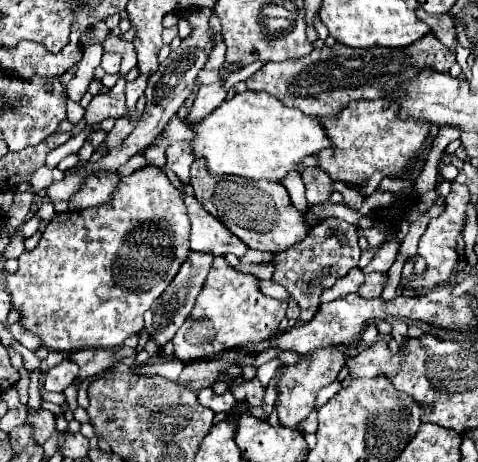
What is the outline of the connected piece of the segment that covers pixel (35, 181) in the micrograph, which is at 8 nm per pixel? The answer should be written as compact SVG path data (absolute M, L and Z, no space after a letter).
M46 165L40 167L34 172L30 182L32 185L32 191L38 194L39 190L47 188L53 182L52 170Z

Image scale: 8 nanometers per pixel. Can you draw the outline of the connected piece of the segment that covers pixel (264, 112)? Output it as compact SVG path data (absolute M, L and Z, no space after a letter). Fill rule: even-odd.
M242 92L236 94L232 100L222 102L220 108L214 110L208 118L202 122L194 124L192 130L196 132L196 138L192 142L194 156L204 156L206 166L212 174L236 174L242 178L254 178L254 180L272 180L272 182L282 182L288 172L296 170L296 166L312 156L318 154L324 148L332 148L332 140L328 138L322 122L316 116L306 116L298 108L288 108L276 96L272 94L260 94L260 92Z

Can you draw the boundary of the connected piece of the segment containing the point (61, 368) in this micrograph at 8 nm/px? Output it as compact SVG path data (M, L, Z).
M64 358L58 366L48 370L44 388L48 392L64 392L76 380L78 372L80 372L80 368L76 366L76 362L72 362L70 358Z

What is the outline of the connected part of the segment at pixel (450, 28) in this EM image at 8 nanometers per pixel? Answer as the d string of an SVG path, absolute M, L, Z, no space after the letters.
M418 8L416 10L418 18L424 20L430 30L448 46L448 48L454 48L454 42L456 42L456 30L454 30L454 20L450 16L430 16L426 14L424 8Z

